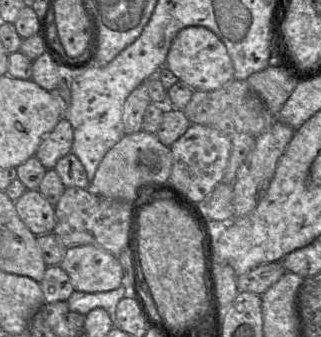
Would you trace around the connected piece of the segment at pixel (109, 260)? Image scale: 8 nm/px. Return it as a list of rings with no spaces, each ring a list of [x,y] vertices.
[[[94,245],[66,248],[59,266],[67,273],[75,291],[99,293],[123,285],[118,258]]]

